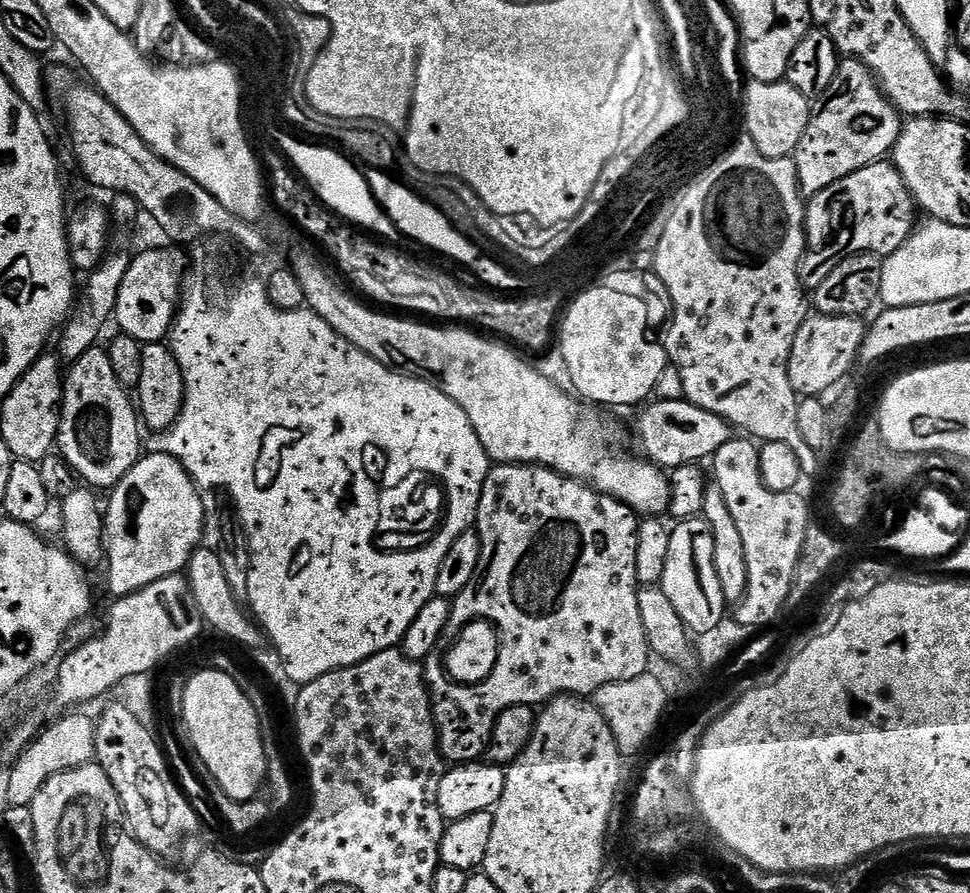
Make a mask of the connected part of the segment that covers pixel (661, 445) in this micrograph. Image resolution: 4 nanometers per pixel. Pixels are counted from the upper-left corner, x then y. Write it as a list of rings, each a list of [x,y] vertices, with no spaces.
[[[685,399],[656,400],[652,403],[642,410],[645,411],[638,420],[636,432],[643,457],[662,470],[711,459],[718,450],[722,450],[722,446],[726,446],[728,440],[733,439],[734,429],[728,421],[694,406]]]

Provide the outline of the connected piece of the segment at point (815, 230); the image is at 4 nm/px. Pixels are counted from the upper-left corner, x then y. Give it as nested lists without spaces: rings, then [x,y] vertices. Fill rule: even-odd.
[[[892,162],[868,164],[862,170],[826,186],[807,201],[804,213],[806,251],[800,260],[800,282],[814,290],[846,256],[871,252],[873,256],[894,254],[917,227],[917,203],[908,192]]]

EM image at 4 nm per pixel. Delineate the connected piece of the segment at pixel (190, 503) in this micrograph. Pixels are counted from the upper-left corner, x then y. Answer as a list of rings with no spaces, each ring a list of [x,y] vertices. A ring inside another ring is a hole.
[[[155,450],[141,455],[139,462],[111,489],[108,500],[108,512],[103,513],[104,555],[108,568],[108,588],[113,597],[129,596],[131,592],[166,578],[183,573],[188,566],[188,559],[201,547],[204,536],[204,500],[201,489],[197,488],[193,476],[172,456]]]

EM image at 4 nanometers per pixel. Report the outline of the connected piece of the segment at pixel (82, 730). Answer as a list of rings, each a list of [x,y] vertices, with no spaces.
[[[65,713],[58,722],[37,735],[15,760],[10,768],[9,799],[10,807],[29,807],[41,786],[56,773],[89,764],[95,759],[95,721],[90,715]]]

